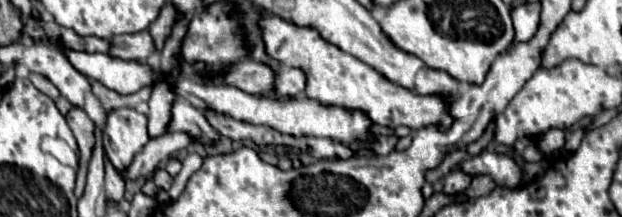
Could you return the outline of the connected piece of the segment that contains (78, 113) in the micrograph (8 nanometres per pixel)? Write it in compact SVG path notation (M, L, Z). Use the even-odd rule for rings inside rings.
M72 108L66 114L66 120L68 120L68 126L74 132L74 138L80 148L80 168L78 168L78 176L76 176L76 184L80 184L80 186L76 186L76 190L82 192L84 184L86 184L88 162L90 162L92 148L94 148L94 124L82 108Z

